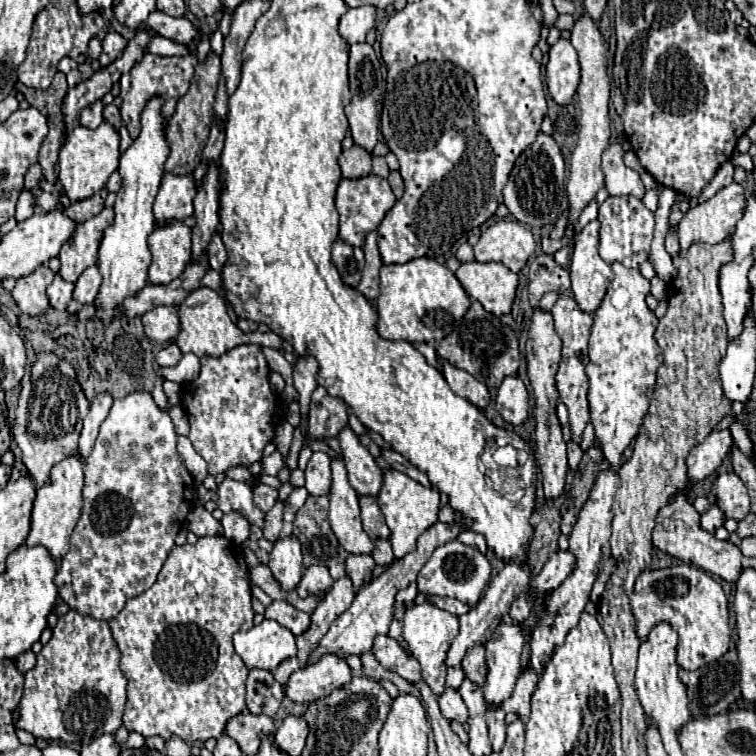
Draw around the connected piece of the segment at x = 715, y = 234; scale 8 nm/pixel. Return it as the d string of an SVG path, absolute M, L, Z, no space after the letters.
M732 183L732 185L724 187L724 189L720 189L706 203L690 207L690 211L682 217L682 221L678 225L680 247L686 251L694 243L710 243L710 245L722 243L730 235L730 229L734 229L736 221L742 217L744 207L746 207L746 195L744 195L742 185L738 185L738 183Z

